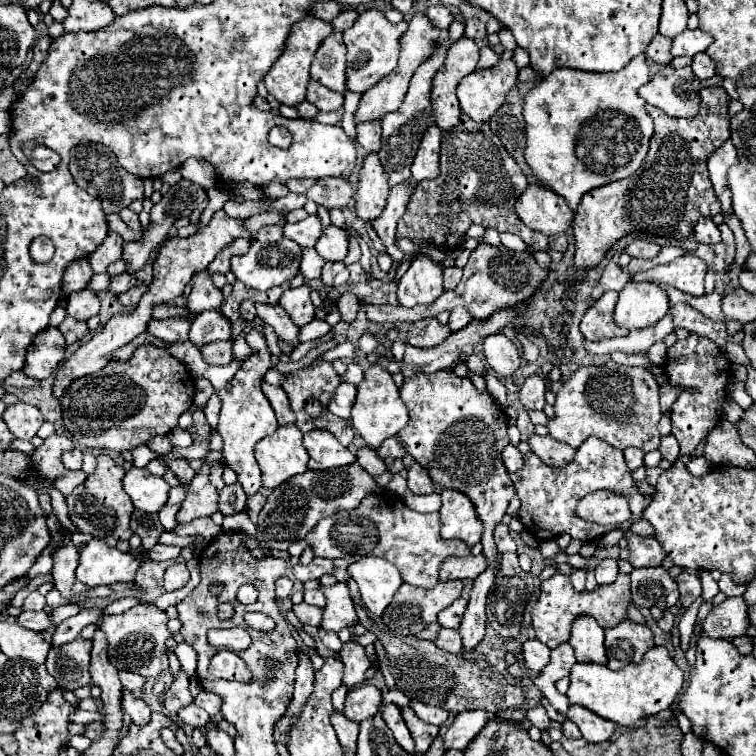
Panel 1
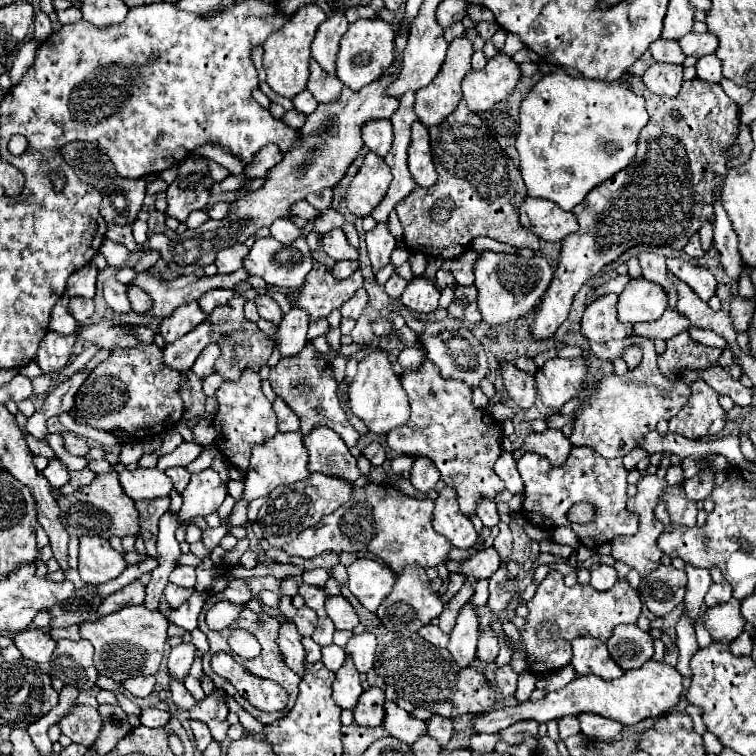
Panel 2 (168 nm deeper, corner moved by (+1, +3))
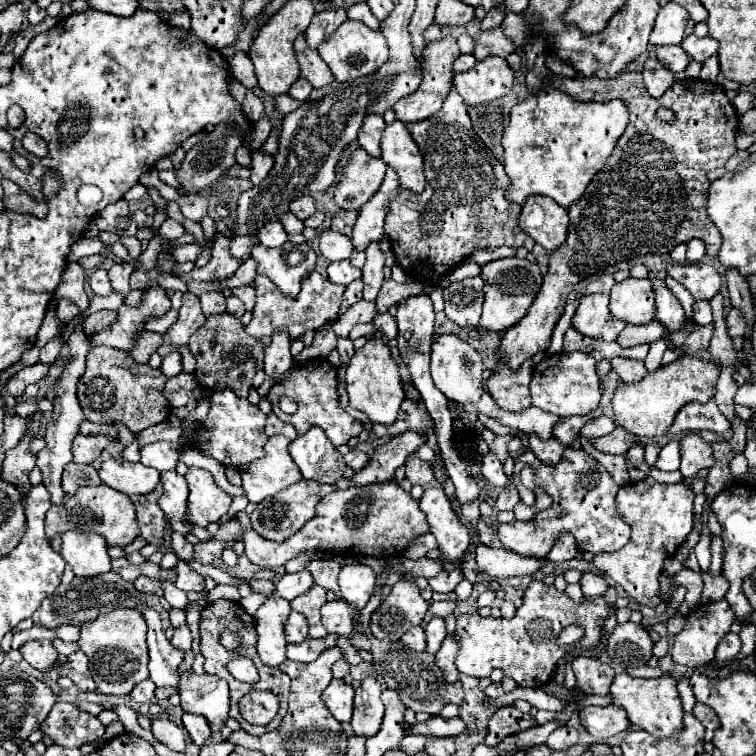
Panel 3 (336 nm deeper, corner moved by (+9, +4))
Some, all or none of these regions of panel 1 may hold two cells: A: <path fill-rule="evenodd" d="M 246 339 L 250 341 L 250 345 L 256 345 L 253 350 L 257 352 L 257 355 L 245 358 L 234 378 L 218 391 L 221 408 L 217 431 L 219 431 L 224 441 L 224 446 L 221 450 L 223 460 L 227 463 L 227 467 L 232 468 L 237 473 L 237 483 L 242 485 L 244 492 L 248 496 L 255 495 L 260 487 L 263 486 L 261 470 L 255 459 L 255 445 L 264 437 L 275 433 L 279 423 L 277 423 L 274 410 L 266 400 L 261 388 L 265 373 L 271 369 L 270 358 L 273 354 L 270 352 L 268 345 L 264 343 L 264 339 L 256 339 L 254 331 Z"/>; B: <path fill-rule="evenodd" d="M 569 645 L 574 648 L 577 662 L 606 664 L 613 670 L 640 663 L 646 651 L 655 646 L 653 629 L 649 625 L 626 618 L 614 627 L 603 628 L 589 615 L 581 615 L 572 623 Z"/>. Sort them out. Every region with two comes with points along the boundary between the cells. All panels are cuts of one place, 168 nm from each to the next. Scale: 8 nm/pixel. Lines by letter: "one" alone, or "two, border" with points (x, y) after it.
A: one
B: two, border (604, 628), (604, 646), (605, 663)

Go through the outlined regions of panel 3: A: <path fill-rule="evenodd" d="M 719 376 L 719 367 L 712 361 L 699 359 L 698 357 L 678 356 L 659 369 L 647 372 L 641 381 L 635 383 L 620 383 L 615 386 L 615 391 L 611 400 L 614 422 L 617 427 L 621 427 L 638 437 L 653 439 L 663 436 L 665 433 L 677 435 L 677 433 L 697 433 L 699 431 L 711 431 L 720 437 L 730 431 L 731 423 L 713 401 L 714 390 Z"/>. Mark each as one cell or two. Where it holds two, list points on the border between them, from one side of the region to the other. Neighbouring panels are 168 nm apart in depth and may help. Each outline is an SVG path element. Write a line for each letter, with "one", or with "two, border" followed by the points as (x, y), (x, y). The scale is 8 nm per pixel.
A: two, border (712, 399), (708, 399), (704, 403), (697, 400), (686, 403), (675, 414), (668, 431)

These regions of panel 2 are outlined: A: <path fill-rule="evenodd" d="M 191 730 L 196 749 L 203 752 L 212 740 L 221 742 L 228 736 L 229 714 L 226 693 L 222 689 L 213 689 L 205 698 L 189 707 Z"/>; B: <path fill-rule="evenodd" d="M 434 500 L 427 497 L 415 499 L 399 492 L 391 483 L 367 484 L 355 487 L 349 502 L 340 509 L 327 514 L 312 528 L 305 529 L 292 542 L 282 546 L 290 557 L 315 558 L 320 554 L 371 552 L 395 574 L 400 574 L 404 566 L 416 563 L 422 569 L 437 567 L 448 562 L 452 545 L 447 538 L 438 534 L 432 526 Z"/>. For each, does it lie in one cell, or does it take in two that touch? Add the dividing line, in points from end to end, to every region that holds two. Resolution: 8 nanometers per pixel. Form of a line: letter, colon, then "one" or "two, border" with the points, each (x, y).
A: two, border (191, 719), (195, 718), (202, 721), (214, 739)
B: one

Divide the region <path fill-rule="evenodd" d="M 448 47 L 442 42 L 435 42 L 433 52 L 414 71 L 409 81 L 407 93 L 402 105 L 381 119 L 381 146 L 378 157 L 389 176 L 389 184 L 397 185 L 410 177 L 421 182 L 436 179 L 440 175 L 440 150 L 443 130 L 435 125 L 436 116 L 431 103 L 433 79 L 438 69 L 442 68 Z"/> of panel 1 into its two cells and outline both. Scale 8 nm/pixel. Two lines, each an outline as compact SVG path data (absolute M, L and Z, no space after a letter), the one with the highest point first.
M435 42L433 52L425 61L414 71L409 81L407 93L404 96L402 105L396 111L391 111L381 119L381 146L378 157L386 173L389 176L389 184L397 185L401 181L407 181L412 177L411 166L414 156L418 152L421 139L426 129L430 125L435 125L436 116L431 103L431 91L433 79L438 69L442 68L446 59L448 47L442 42Z
M430 125L424 132L411 166L411 174L416 181L436 179L440 175L442 133L438 125Z

